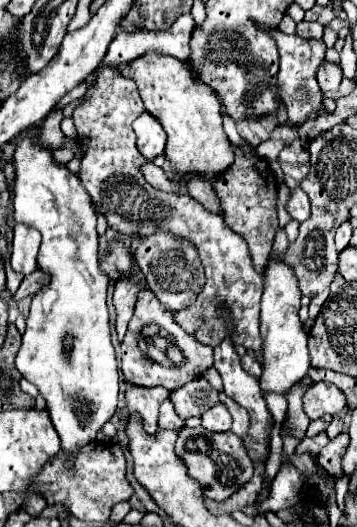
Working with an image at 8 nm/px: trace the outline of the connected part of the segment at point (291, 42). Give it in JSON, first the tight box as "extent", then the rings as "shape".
{"extent":[261,26,325,126],"shape":[[[261,26],[261,28],[267,30],[277,42],[279,56],[281,56],[281,68],[279,68],[279,76],[277,76],[279,86],[277,88],[279,88],[281,100],[287,106],[289,122],[295,126],[307,114],[323,108],[323,96],[321,96],[319,84],[315,80],[315,70],[317,70],[317,64],[321,64],[321,60],[325,60],[325,44],[323,44],[323,40],[305,40],[297,34],[289,36],[289,34],[283,34],[279,30],[269,30],[265,26]]]}

